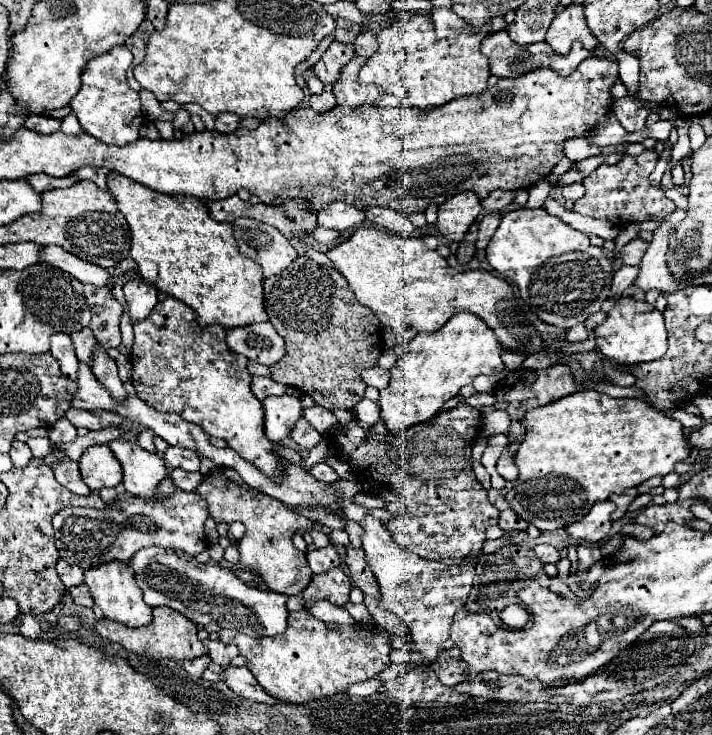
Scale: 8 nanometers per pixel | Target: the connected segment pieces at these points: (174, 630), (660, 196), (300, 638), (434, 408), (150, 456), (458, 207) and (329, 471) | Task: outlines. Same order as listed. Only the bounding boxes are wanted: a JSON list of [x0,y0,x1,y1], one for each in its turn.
[[97,606,207,660],[573,150,675,224],[221,610,389,704],[379,314,507,434],[109,440,167,500],[437,192,483,242],[309,462,339,482]]

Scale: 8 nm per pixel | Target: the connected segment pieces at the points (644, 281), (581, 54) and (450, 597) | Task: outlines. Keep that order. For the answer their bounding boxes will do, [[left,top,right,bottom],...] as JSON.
[[635,222,685,292],[483,30,593,78],[363,516,475,672]]

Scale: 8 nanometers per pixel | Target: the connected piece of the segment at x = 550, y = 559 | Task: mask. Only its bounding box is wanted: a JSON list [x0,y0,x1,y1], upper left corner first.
[535,544,561,564]

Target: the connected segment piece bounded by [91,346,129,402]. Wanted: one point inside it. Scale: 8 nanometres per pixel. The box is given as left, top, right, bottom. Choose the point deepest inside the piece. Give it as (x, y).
(104, 368)

